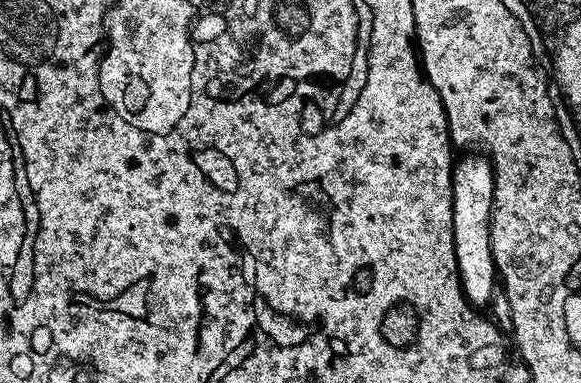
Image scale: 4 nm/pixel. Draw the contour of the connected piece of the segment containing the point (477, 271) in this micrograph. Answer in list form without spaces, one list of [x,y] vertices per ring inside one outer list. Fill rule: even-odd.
[[[465,156],[453,165],[453,241],[455,242],[455,262],[457,273],[461,279],[461,288],[465,292],[465,298],[474,308],[484,309],[484,304],[493,300],[493,291],[499,288],[499,273],[497,263],[493,260],[491,250],[491,230],[489,223],[493,221],[493,166],[490,157]]]

